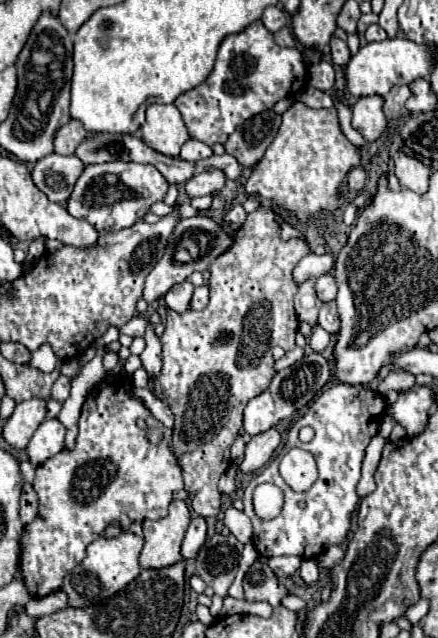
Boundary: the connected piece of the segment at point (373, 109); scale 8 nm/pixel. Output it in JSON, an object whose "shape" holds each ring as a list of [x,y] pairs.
{"shape":[[[380,95],[360,97],[352,107],[352,127],[366,139],[376,141],[386,131],[386,117],[382,113],[384,99]]]}

